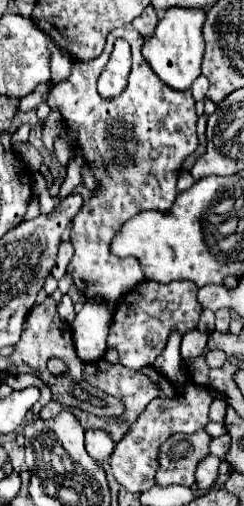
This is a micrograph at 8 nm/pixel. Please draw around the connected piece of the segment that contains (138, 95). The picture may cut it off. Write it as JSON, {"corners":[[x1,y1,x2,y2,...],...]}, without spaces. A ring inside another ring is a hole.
{"corners":[[132,24,112,30,104,52,94,60,76,62,72,76,62,84,52,86,48,96,50,108,58,106,64,122,78,130,78,146,84,152,94,178,102,186,74,218,70,240,76,252,68,270,74,276,76,288,86,298,96,296,106,302,116,302,124,292,128,292,128,288,134,288,144,280,136,260,118,260,110,254,110,240,132,216,144,210,168,210,174,204,178,194,176,180,182,162,198,146,198,114,192,92,176,92,168,88,144,60,140,52,142,44,144,38],[116,38,124,38,132,46,132,72,126,92,106,100,98,94,96,82,112,54]]}

